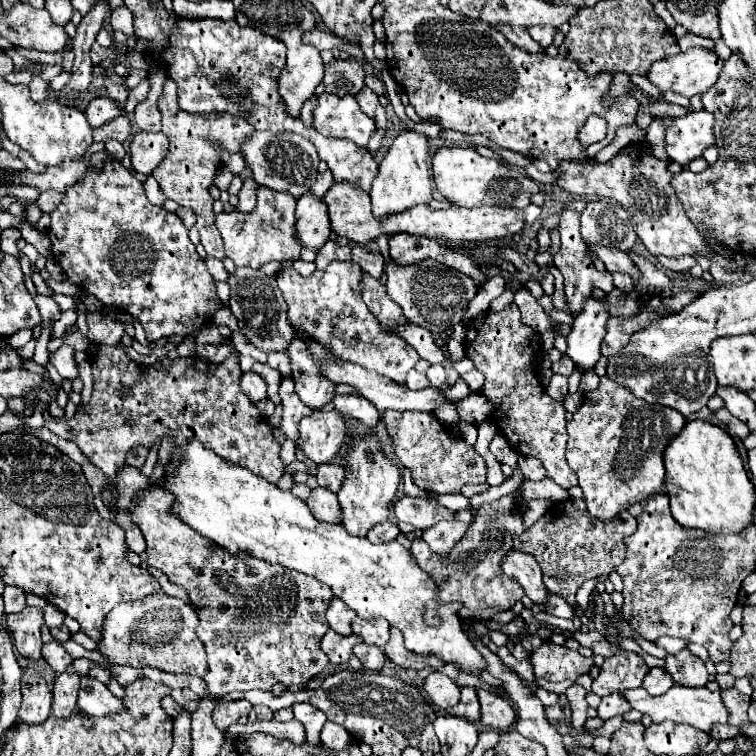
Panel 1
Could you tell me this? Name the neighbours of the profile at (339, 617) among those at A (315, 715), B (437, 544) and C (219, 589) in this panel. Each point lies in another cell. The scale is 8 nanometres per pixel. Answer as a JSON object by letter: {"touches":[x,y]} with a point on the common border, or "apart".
{"A":"apart","B":"apart","C":{"touches":[329,603]}}

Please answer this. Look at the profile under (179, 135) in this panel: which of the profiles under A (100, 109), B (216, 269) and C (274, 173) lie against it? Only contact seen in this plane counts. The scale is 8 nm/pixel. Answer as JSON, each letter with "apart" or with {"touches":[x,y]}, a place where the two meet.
{"A":"apart","B":{"touches":[214,257]},"C":{"touches":[245,140]}}

